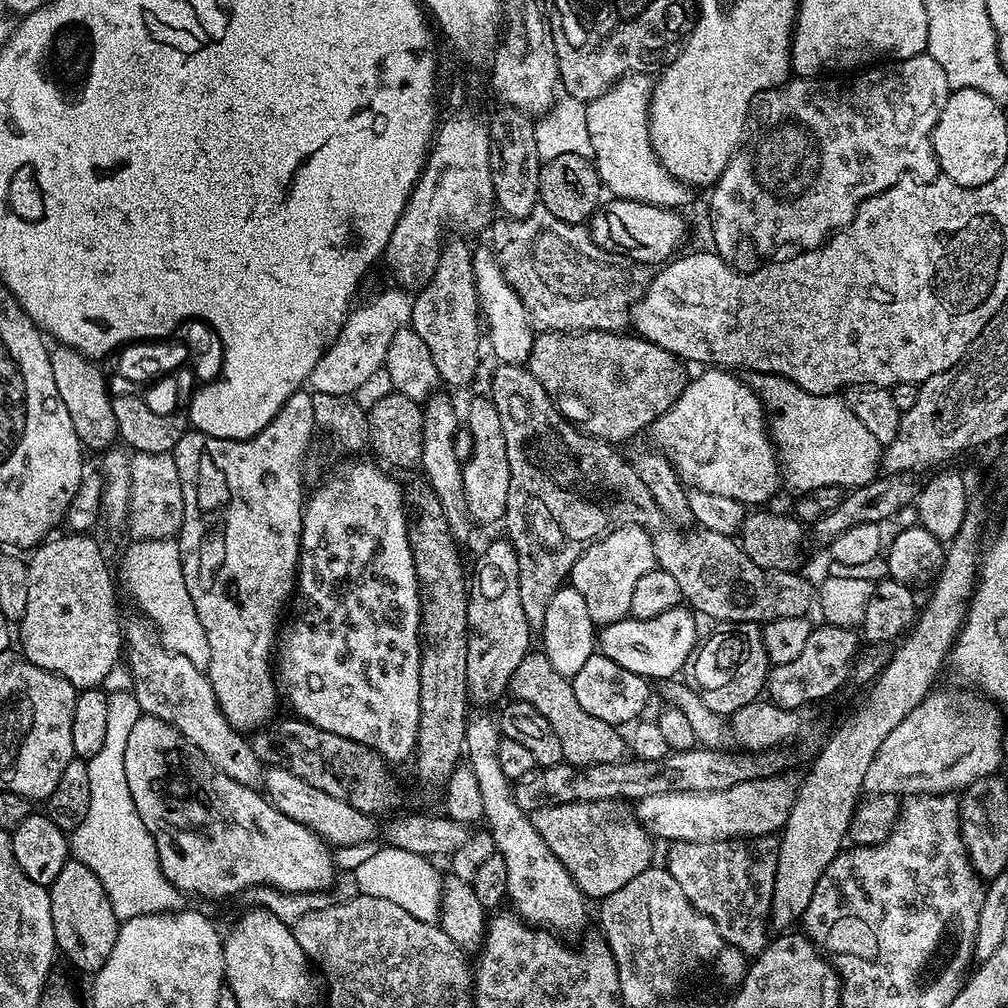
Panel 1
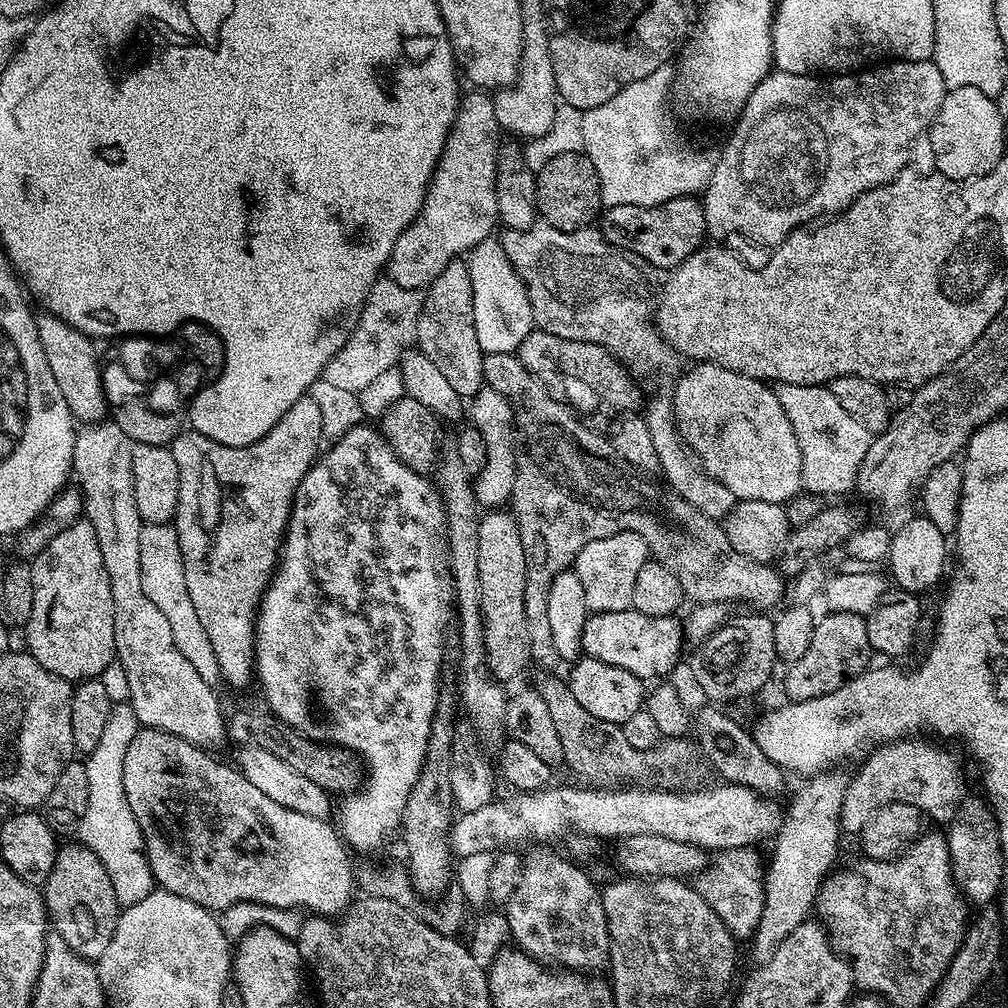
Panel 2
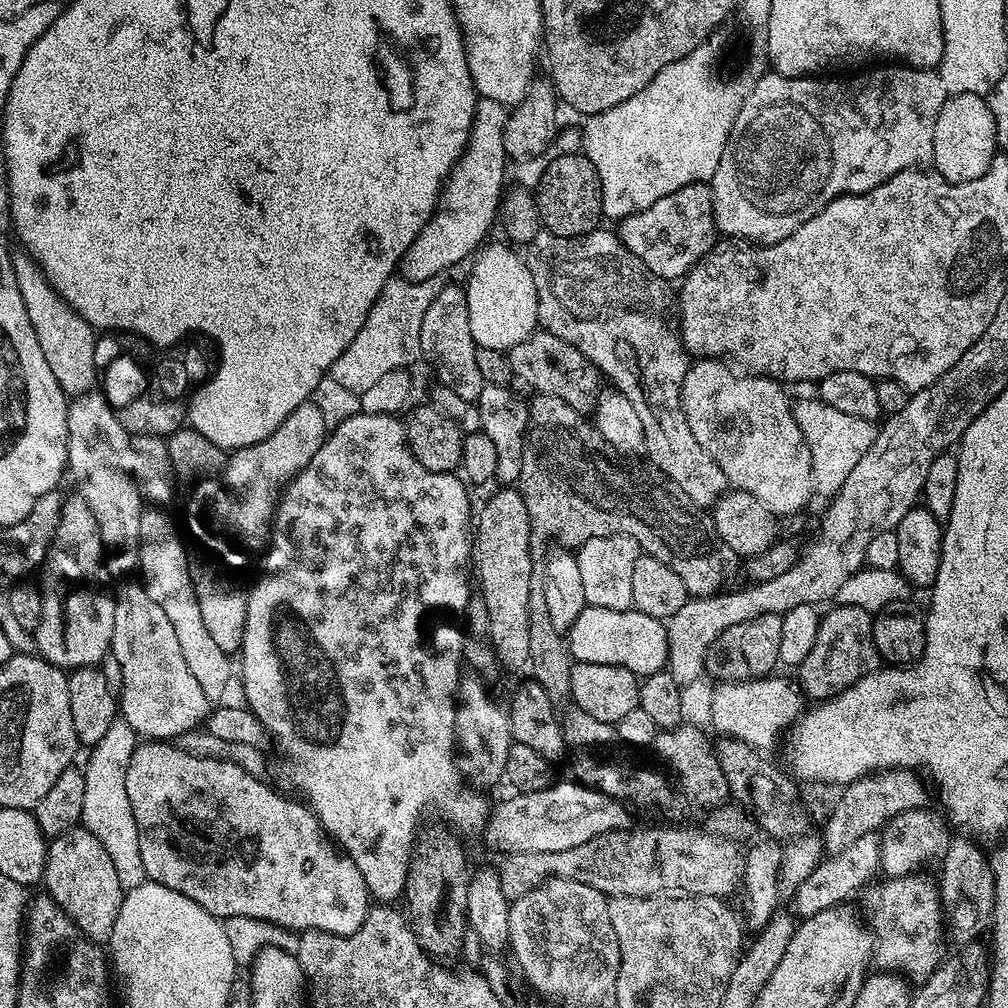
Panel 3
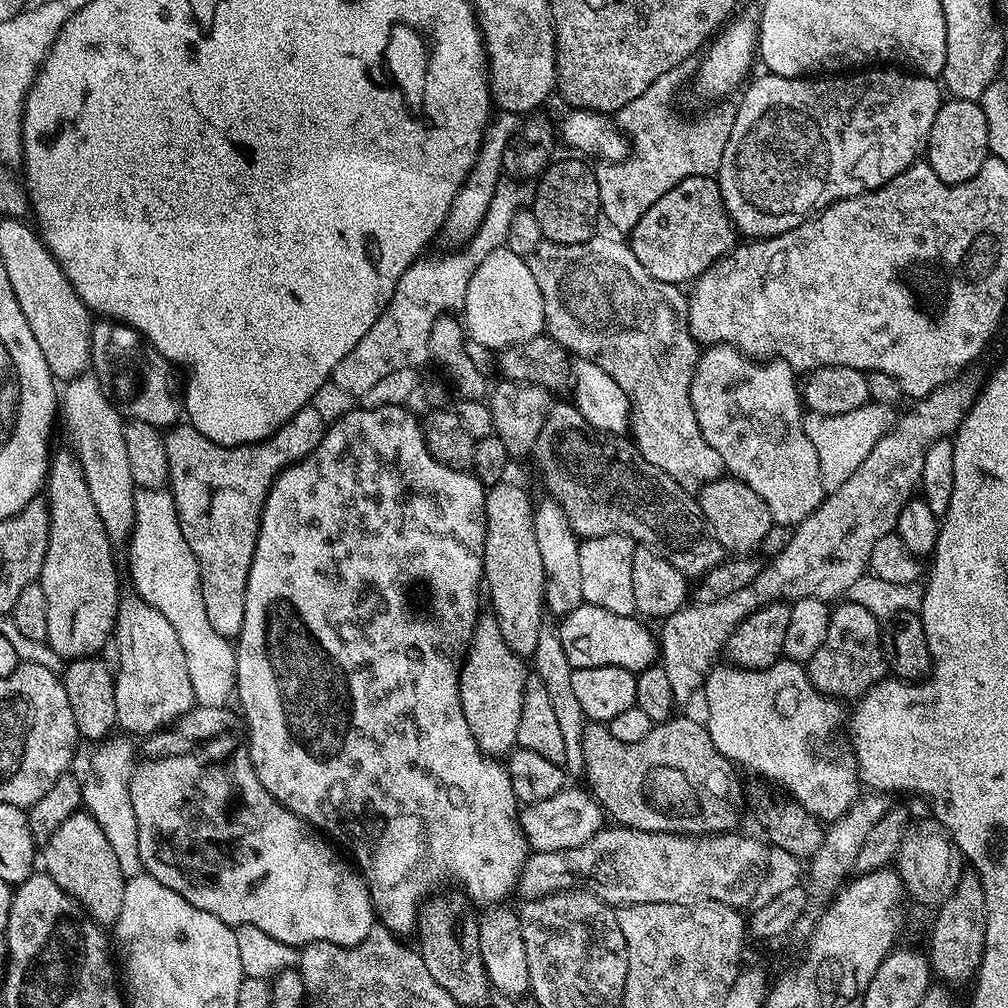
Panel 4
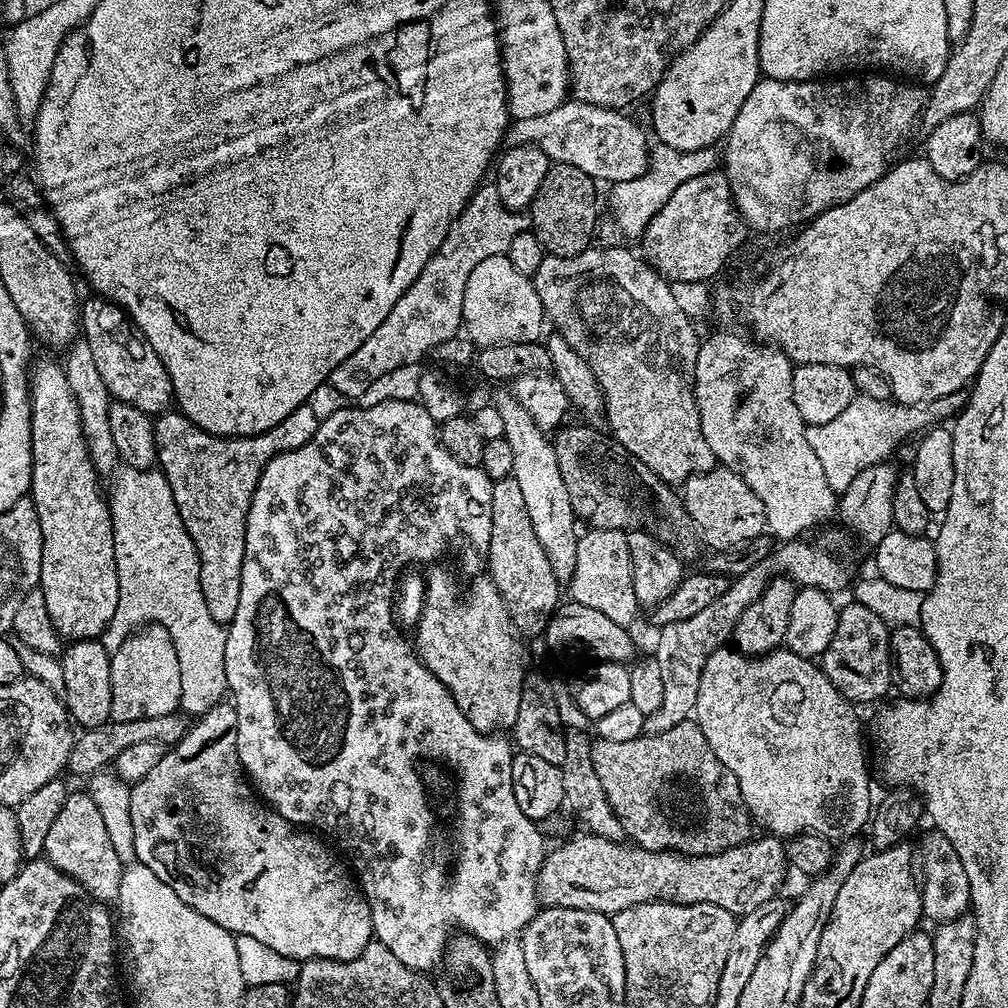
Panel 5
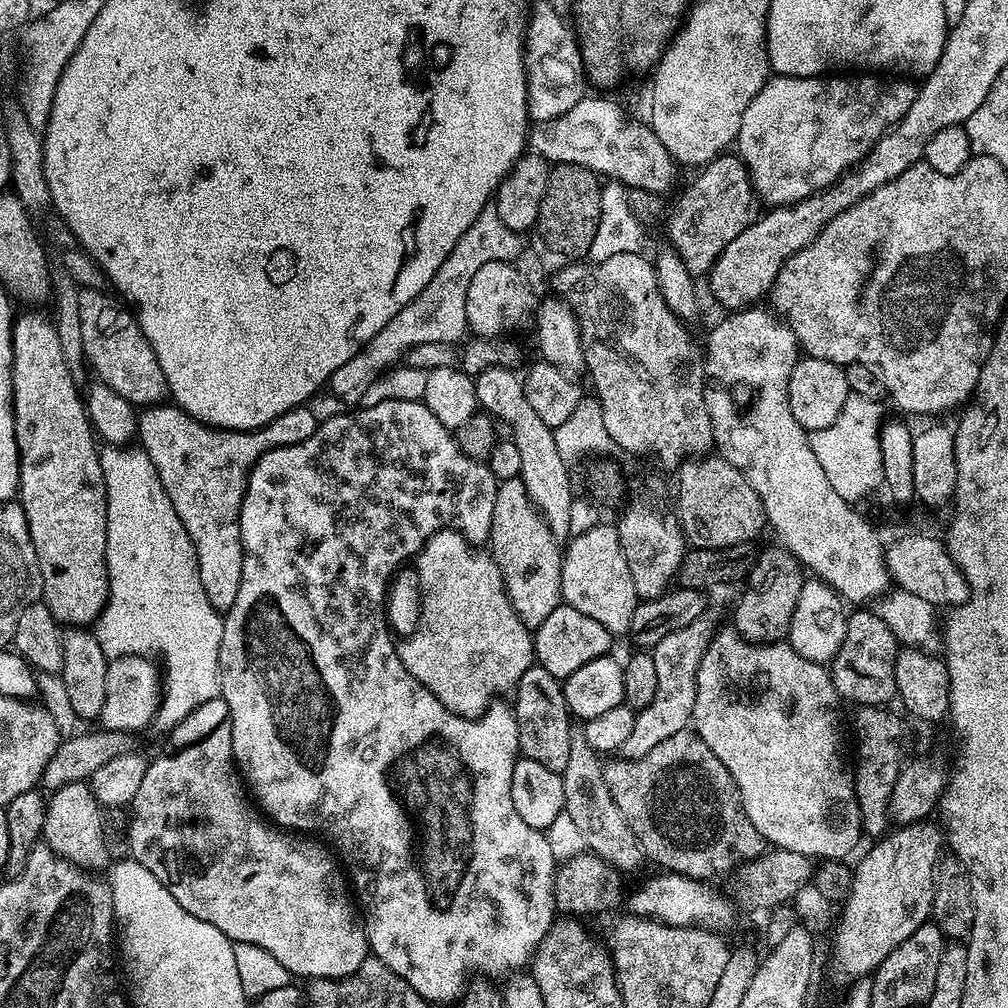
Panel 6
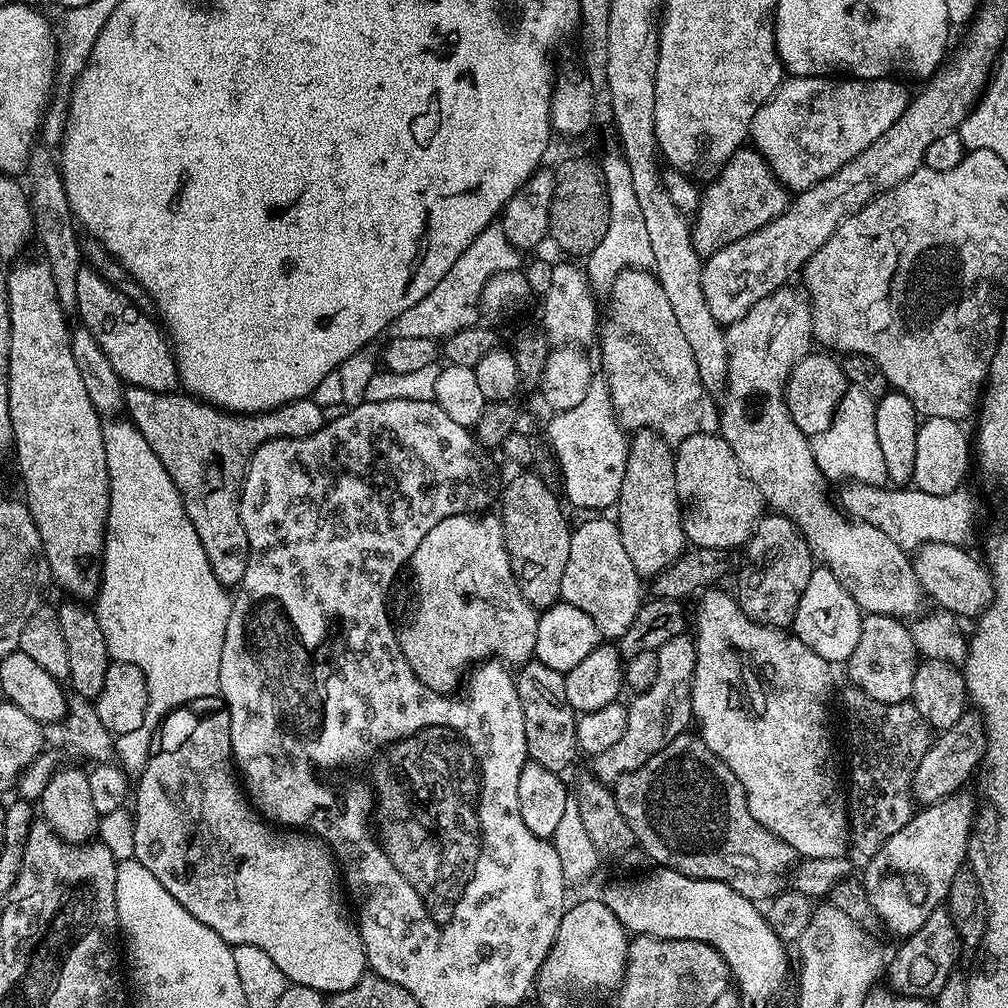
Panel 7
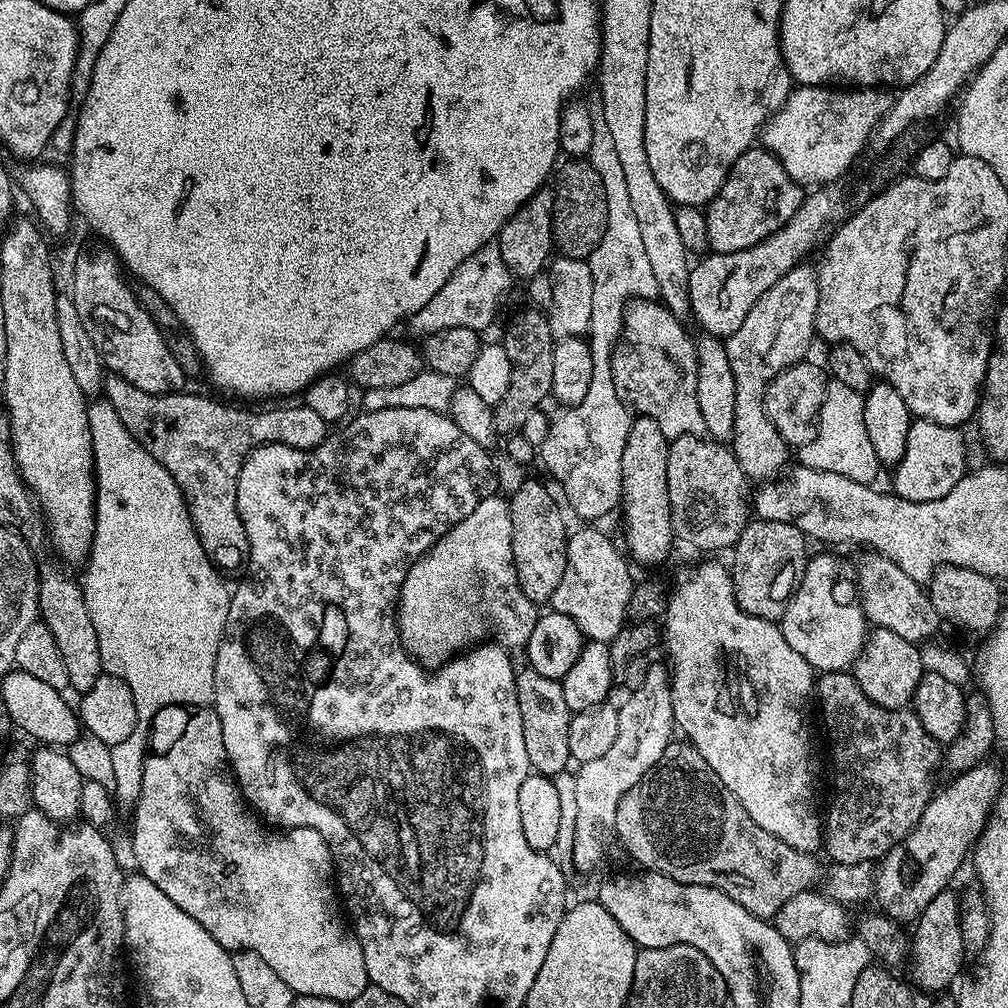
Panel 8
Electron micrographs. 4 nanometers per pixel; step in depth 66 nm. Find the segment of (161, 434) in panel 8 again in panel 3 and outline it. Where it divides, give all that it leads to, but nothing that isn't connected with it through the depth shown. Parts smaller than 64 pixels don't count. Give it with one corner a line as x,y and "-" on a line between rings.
309,402
298,410
294,410
294,414
290,414
290,418
286,418
286,422
282,422
282,426
278,426
278,430
274,430
274,434
270,434
270,438
266,438
254,446
231,450
219,448
214,446
214,442
202,438
202,434
198,434
191,426
179,428
174,435
167,437
172,469
176,472
179,483
183,487
184,484
188,487
188,493
184,496
182,524
194,524
194,526
196,524
224,524
227,530
224,533
225,538
231,539
236,544
236,552
242,554
247,563
242,564
242,570
236,572
238,574
238,590
232,587
228,588
228,580
218,578
216,570
212,570
208,566
200,568
200,580
192,582
200,608
203,608
207,628
211,629
218,649
224,653
236,654
240,651
240,643
244,637
246,606
248,605
248,598
245,595
246,573
253,563
255,552
259,553
268,543
272,530
272,517
276,514
280,494
284,491
288,481
294,479
312,461
314,454
318,454
318,450
324,439
328,437
329,431
330,429
325,419
322,418
318,406

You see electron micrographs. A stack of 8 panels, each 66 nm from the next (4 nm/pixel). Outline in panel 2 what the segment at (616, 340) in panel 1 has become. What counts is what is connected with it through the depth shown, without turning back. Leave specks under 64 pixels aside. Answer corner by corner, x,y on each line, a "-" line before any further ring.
534,330
521,342
518,355
528,372
549,392
563,397
581,417
619,417
632,410
639,400
641,403
642,392
636,389
637,381
628,375
627,368
594,342
567,340
558,338
558,334

